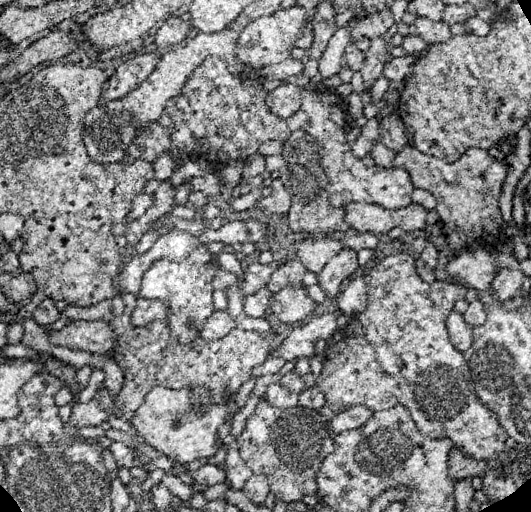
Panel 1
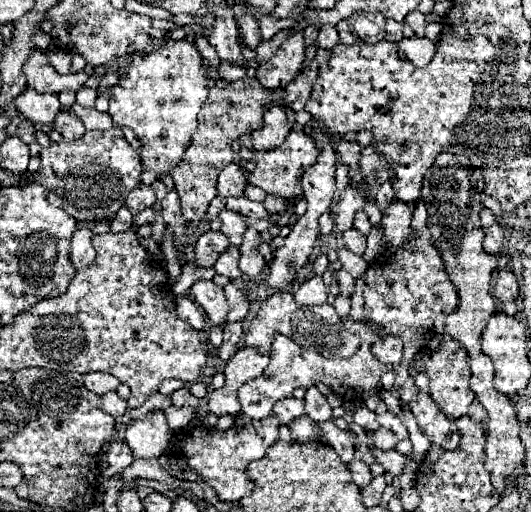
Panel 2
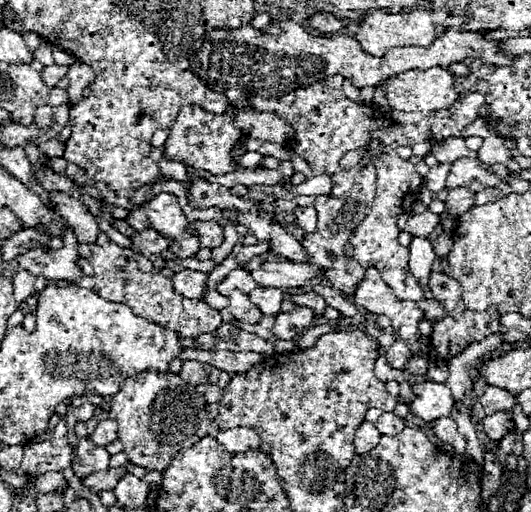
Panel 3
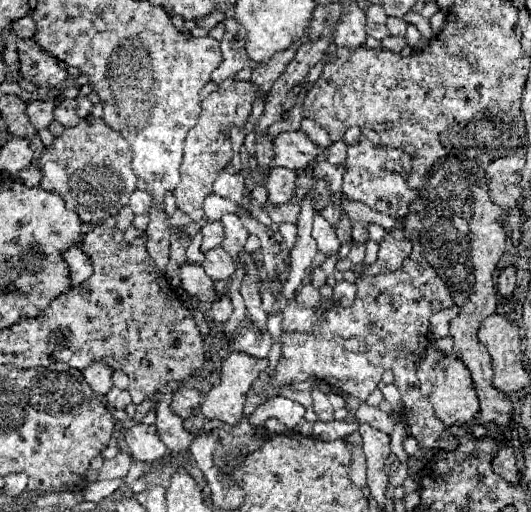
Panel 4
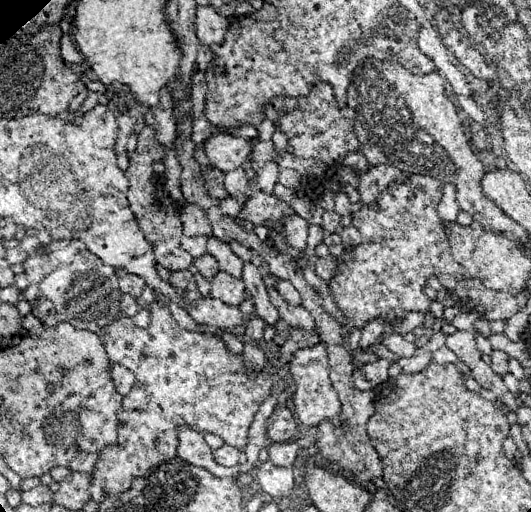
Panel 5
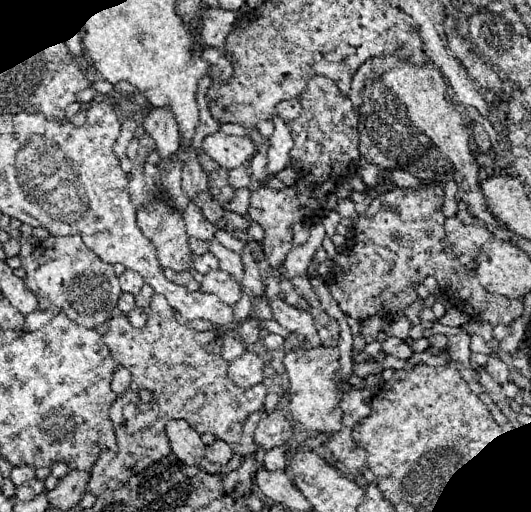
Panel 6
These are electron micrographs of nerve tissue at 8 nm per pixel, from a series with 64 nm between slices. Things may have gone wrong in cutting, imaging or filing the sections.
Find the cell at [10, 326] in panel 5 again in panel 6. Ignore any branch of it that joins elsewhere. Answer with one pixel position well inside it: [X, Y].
[7, 317]

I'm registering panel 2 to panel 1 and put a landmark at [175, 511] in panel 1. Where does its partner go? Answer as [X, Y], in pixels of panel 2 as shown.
[92, 48]

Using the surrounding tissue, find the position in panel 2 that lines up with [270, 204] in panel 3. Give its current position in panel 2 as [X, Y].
[318, 253]

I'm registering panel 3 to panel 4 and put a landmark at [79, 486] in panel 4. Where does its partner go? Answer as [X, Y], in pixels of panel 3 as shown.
[468, 472]

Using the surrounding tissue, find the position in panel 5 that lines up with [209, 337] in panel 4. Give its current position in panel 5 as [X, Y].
[266, 355]

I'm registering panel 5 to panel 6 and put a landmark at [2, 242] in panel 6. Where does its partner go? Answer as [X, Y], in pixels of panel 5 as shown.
[2, 247]

